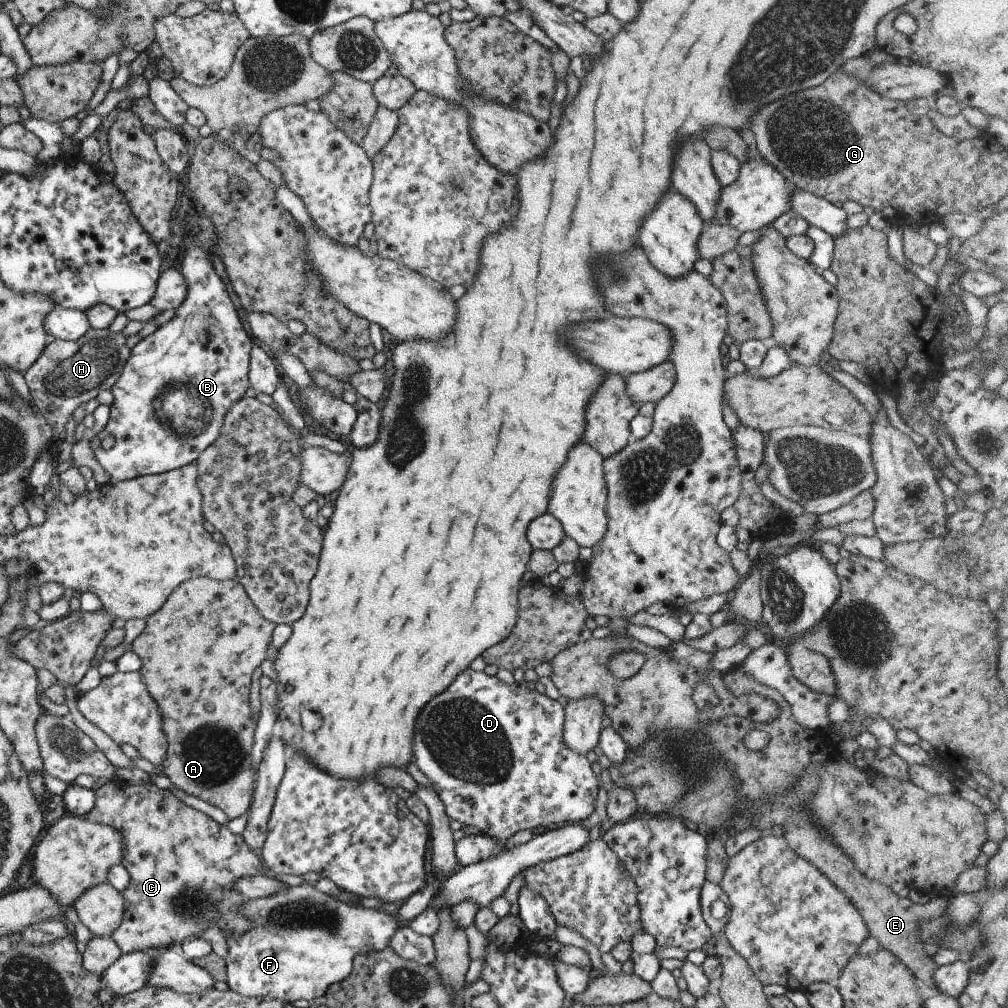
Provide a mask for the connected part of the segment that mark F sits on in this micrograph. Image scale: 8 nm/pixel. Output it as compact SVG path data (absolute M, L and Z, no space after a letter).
M314 883L285 887L267 898L244 900L237 914L247 918L251 928L241 936L233 934L225 940L226 985L244 997L269 996L288 1003L301 999L309 1003L323 996L328 986L341 982L351 972L355 955L381 952L389 944L391 936L402 927L395 920L395 914L386 914L379 909L347 906L331 895L321 893Z

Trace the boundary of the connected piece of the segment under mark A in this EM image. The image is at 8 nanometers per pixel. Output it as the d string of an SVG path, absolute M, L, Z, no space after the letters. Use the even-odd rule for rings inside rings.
M195 577L182 582L173 589L173 592L165 599L161 608L157 612L150 614L145 619L145 627L140 634L134 638L129 646L129 650L133 651L137 658L141 661L141 668L139 668L139 676L149 693L149 696L157 703L159 714L161 714L161 730L165 734L167 741L167 750L165 758L161 761L162 772L173 786L183 790L185 794L191 794L200 798L201 800L219 808L227 818L237 818L244 814L248 807L253 794L253 770L251 769L250 750L253 744L253 730L257 718L251 718L251 706L249 706L249 681L253 670L263 662L266 658L265 650L269 646L272 639L272 630L274 624L265 620L257 612L253 602L249 600L244 588L239 584L235 578L231 580L218 581L207 577Z

